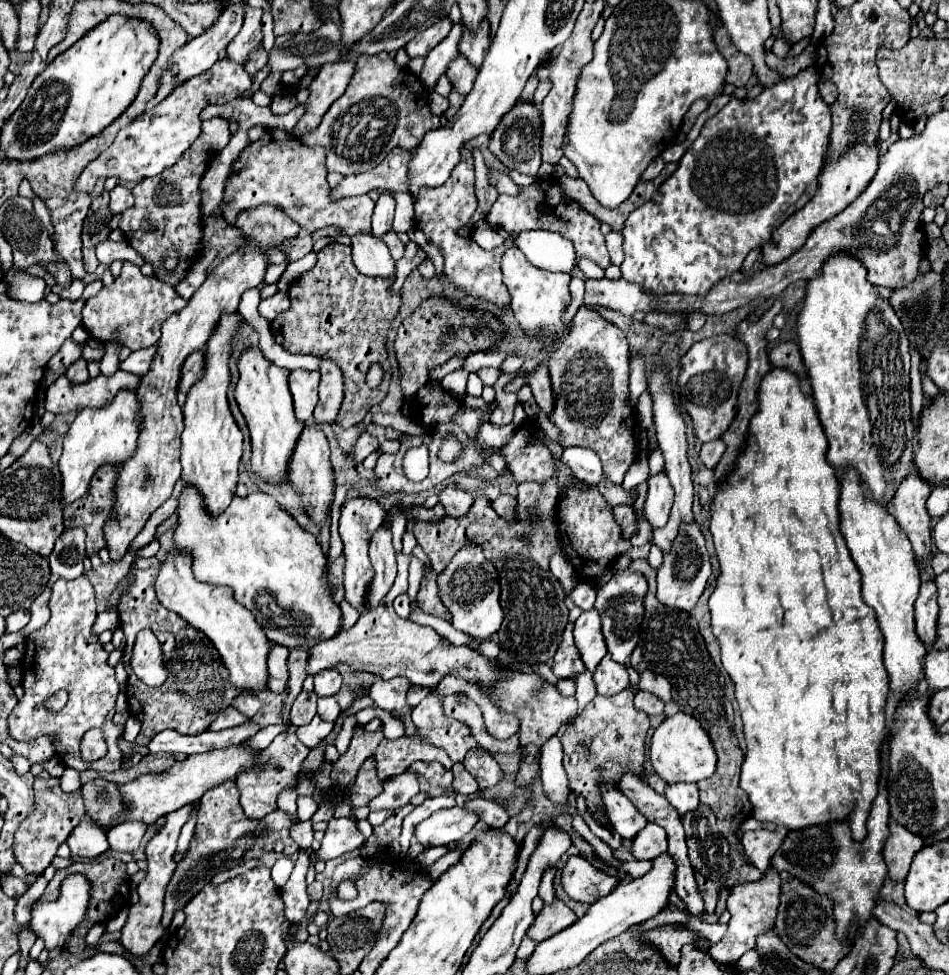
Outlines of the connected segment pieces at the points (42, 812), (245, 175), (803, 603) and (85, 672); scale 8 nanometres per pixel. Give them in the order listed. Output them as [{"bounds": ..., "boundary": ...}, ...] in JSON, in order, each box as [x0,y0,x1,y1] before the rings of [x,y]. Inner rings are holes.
[{"bounds":[13,771,85,877],"boundary":[[[41,771],[35,777],[35,809],[31,815],[27,815],[21,821],[21,827],[15,831],[15,843],[13,853],[17,863],[23,865],[23,869],[35,877],[39,877],[47,865],[53,861],[57,847],[67,841],[69,833],[79,825],[79,821],[85,819],[85,805],[79,791],[65,793],[59,787],[59,779],[51,777],[47,771]]]},{"bounds":[219,129,375,261],"boundary":[[[267,129],[255,143],[251,143],[249,147],[245,147],[239,157],[233,161],[231,165],[231,173],[227,177],[227,183],[225,183],[225,195],[223,195],[223,201],[219,205],[221,213],[223,213],[223,219],[229,223],[229,225],[235,225],[235,219],[239,213],[243,211],[251,211],[259,205],[273,205],[273,207],[279,207],[287,217],[291,217],[299,227],[301,231],[283,241],[279,245],[281,251],[287,253],[287,261],[295,261],[295,259],[301,259],[305,257],[311,249],[313,249],[313,233],[317,229],[323,229],[323,227],[337,227],[341,229],[345,235],[355,235],[355,233],[371,233],[371,209],[375,207],[375,203],[367,197],[367,195],[361,195],[361,197],[347,197],[347,199],[341,199],[341,201],[331,201],[329,199],[329,183],[327,183],[327,167],[325,167],[325,153],[323,153],[323,147],[319,145],[303,145],[297,137],[293,137],[291,133],[285,133],[285,131],[277,131],[277,129]]]},{"bounds":[709,369,889,841],"boundary":[[[771,369],[759,387],[759,413],[751,419],[751,433],[747,437],[747,447],[737,459],[735,471],[723,479],[717,487],[717,495],[711,507],[711,535],[717,549],[717,559],[721,565],[721,575],[717,577],[715,591],[709,599],[713,635],[721,647],[721,661],[735,685],[735,699],[739,703],[747,753],[741,767],[741,789],[749,795],[753,805],[753,817],[763,823],[775,823],[785,829],[805,829],[811,825],[825,825],[831,821],[847,821],[855,841],[867,837],[865,821],[871,811],[871,803],[879,791],[881,761],[879,749],[883,747],[883,737],[887,737],[885,705],[889,695],[889,677],[883,669],[883,635],[875,619],[875,611],[865,605],[861,597],[861,575],[855,567],[845,539],[839,531],[839,481],[835,469],[827,463],[827,435],[819,423],[813,397],[805,389],[809,387],[807,379],[799,379],[787,369]],[[859,805],[865,805],[865,811],[855,811]]]},{"bounds":[7,575,123,773],"boundary":[[[83,575],[73,581],[57,579],[51,587],[49,609],[49,623],[33,631],[25,641],[25,655],[21,661],[21,683],[25,683],[25,693],[7,719],[9,733],[17,741],[33,741],[41,735],[55,735],[59,759],[71,769],[85,771],[85,761],[79,757],[79,741],[85,731],[89,731],[91,727],[100,727],[105,741],[109,743],[109,753],[103,759],[93,761],[91,769],[113,773],[121,767],[123,757],[123,751],[117,743],[123,733],[123,726],[113,723],[119,683],[115,679],[113,667],[107,663],[109,653],[103,649],[99,635],[93,635],[93,623],[97,617],[93,585]],[[59,689],[65,689],[69,693],[69,701],[59,713],[47,713],[47,709],[35,707]]]}]

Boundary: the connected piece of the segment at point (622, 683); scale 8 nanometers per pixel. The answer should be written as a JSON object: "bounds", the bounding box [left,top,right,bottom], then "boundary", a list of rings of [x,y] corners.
{"bounds":[593,655,629,697],"boundary":[[[609,655],[603,657],[593,679],[595,679],[595,685],[597,685],[597,693],[605,695],[605,697],[621,693],[623,689],[629,687],[629,673],[627,673],[625,665],[611,661]]]}

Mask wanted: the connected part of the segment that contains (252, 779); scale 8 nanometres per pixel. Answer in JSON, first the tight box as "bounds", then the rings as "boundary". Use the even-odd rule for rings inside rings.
{"bounds":[237,733,309,819],"boundary":[[[281,733],[273,739],[267,751],[263,751],[263,769],[257,773],[239,773],[237,787],[241,791],[241,807],[249,819],[263,819],[267,813],[277,809],[277,797],[283,789],[293,789],[297,785],[297,777],[301,773],[301,765],[309,749],[297,739],[293,733]]]}

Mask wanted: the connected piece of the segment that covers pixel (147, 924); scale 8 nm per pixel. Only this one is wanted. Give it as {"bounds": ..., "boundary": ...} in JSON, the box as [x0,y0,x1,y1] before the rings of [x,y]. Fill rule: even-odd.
{"bounds":[121,805,191,955],"boundary":[[[185,805],[181,809],[177,809],[175,813],[169,813],[165,819],[165,827],[147,843],[145,847],[145,855],[147,855],[147,869],[145,869],[145,879],[139,883],[139,903],[131,905],[129,909],[129,919],[123,927],[123,935],[121,935],[121,945],[131,951],[133,955],[145,955],[159,939],[165,937],[165,929],[161,927],[161,913],[163,913],[163,897],[165,897],[165,887],[171,881],[171,875],[177,867],[177,863],[173,861],[173,855],[177,851],[177,839],[179,839],[179,831],[185,825],[185,821],[189,819],[191,813],[191,805]]]}

